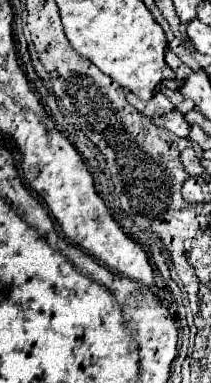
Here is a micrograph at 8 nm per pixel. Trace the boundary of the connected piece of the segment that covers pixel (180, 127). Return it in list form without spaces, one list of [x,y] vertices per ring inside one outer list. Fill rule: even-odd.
[[[174,109],[174,111],[170,111],[170,113],[162,115],[162,117],[154,117],[152,121],[154,121],[156,125],[160,125],[160,127],[172,131],[172,133],[176,133],[178,137],[186,137],[188,131],[190,131],[190,127],[188,127],[184,115],[182,115],[178,109]]]

